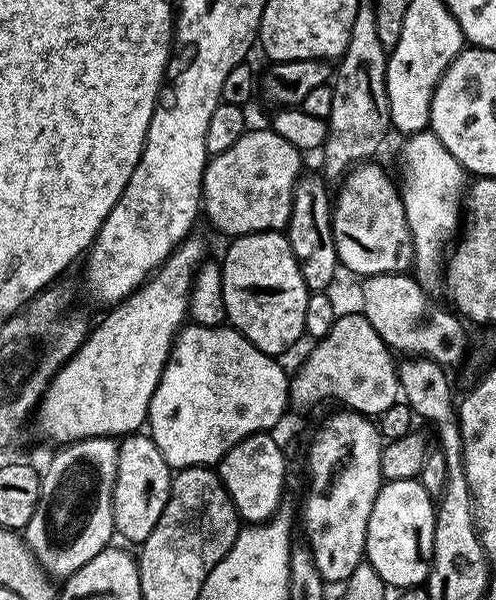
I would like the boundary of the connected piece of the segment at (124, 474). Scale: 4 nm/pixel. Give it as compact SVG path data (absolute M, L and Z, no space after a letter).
M135 432L125 435L118 442L118 459L112 468L112 516L117 537L127 538L134 544L141 544L152 536L164 504L168 504L172 468L164 460L160 448L145 433Z

